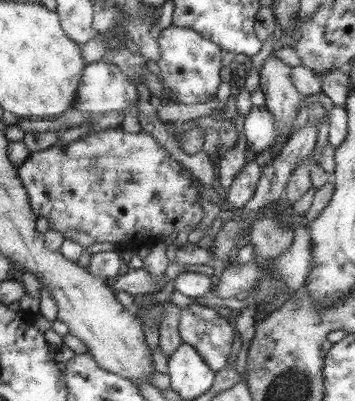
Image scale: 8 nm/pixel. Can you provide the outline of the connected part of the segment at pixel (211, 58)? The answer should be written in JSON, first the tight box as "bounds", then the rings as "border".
{"bounds":[156,25,220,104],"border":[[[172,25],[161,30],[156,39],[160,49],[160,60],[156,62],[162,77],[162,86],[172,101],[181,104],[208,102],[214,97],[220,83],[220,47],[205,39],[199,32]]]}

